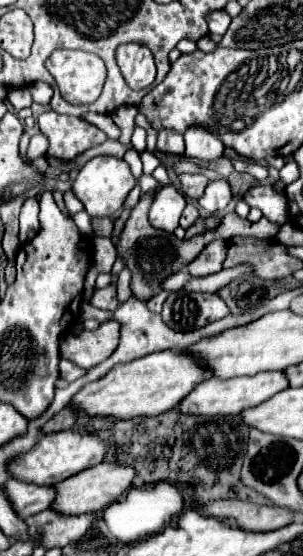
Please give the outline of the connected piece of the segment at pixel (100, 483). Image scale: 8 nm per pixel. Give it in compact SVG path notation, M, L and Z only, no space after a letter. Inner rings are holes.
M98 464L92 468L86 468L62 482L58 486L54 484L52 488L58 488L58 496L54 496L54 504L50 504L52 512L62 512L62 516L80 516L80 514L90 514L106 508L112 504L122 492L126 492L132 484L134 470L130 466L116 466L116 464Z

